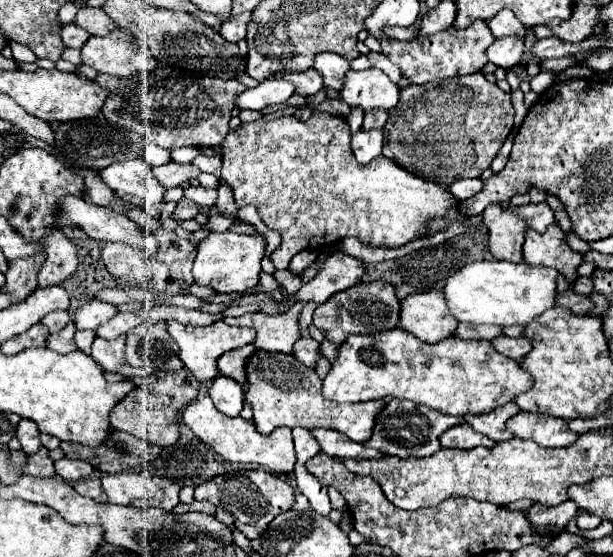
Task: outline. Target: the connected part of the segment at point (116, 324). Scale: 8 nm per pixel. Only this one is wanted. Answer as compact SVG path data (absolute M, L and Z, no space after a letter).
M119 311L113 319L109 319L107 323L103 323L95 335L103 337L103 339L115 339L119 335L125 335L129 329L137 327L141 323L139 313L137 311Z

